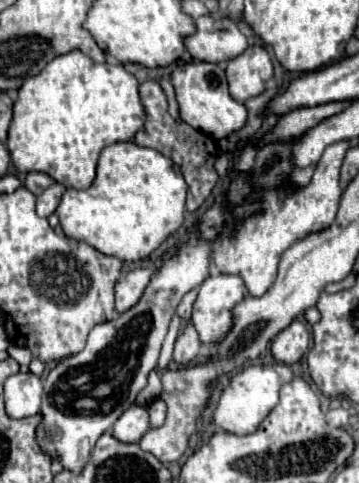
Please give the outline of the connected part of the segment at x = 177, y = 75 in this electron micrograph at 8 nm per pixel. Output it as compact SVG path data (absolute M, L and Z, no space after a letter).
M192 61L192 63L180 65L172 71L172 85L176 89L176 99L180 105L180 117L190 127L200 129L200 131L212 135L214 139L224 139L230 133L240 131L246 125L248 111L246 111L244 103L230 97L226 73L220 65L204 63L204 61L198 61L198 63Z

